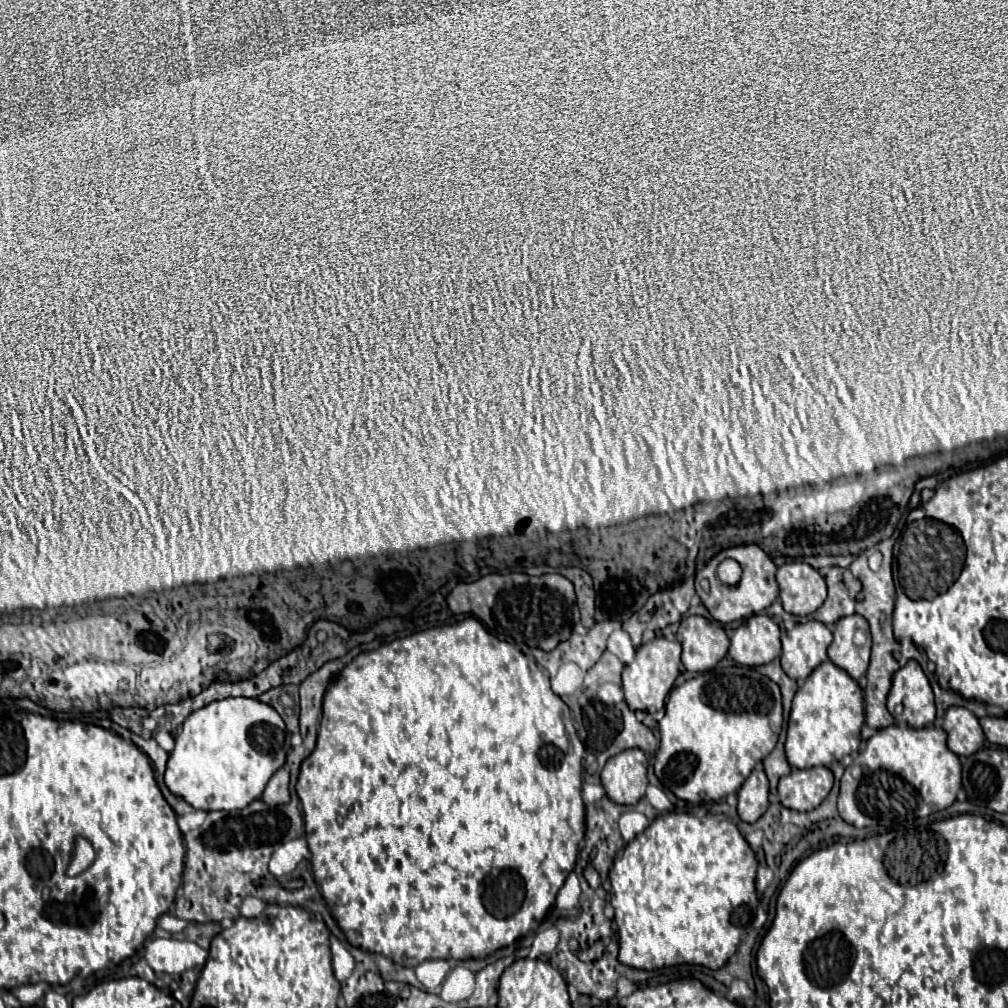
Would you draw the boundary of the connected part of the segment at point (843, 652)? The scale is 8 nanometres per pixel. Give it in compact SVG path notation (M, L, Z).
M862 615L842 617L834 629L834 641L828 647L828 657L834 665L844 669L852 679L858 679L866 673L870 661L870 637L864 645L854 643L854 635L862 631L870 635L868 621Z

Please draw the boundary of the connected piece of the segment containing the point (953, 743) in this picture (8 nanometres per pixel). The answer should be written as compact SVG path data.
M950 707L944 719L944 731L948 735L948 749L956 755L974 755L984 743L984 733L978 717L964 707Z

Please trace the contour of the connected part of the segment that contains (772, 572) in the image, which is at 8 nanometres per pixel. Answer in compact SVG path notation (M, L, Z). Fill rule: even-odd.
M738 545L738 547L730 547L730 549L722 549L720 553L716 553L706 565L704 569L700 569L695 577L695 590L701 599L702 604L710 615L720 621L720 623L732 623L732 621L740 621L746 619L750 615L756 615L760 611L764 611L768 605L772 605L778 599L778 585L776 585L776 565L774 561L758 547L758 545ZM722 559L736 559L742 567L742 577L736 585L724 585L718 577L716 577L716 567ZM708 579L710 583L710 591L704 591L700 587L700 581Z

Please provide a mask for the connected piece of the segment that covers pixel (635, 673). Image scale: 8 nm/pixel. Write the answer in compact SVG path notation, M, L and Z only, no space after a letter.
M656 637L636 649L636 657L622 671L622 691L626 695L626 703L632 711L648 711L656 713L664 707L666 695L672 689L676 677L680 673L680 643L668 641L666 637Z

